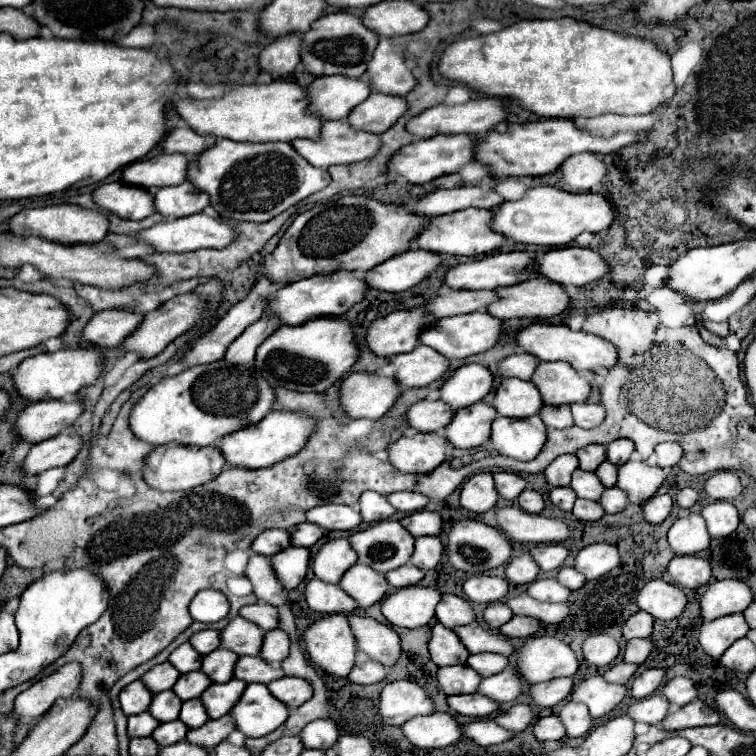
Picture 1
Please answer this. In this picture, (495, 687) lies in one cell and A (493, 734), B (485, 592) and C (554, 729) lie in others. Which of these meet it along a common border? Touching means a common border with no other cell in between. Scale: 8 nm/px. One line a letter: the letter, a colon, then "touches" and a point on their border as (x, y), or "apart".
A: apart
B: apart
C: apart

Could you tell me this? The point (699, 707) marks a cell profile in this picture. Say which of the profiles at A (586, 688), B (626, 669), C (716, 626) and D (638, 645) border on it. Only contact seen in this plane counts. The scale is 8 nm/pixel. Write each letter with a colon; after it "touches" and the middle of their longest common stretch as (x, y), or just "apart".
A: apart
B: apart
C: apart
D: apart

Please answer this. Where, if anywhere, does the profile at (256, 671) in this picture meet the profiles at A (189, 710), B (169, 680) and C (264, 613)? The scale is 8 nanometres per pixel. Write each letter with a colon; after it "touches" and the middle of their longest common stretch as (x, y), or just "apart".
A: apart
B: apart
C: apart

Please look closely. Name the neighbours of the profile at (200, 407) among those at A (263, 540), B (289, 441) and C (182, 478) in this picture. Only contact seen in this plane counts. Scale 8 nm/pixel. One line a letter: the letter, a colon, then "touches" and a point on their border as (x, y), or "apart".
A: apart
B: touches (243, 428)
C: touches (185, 444)

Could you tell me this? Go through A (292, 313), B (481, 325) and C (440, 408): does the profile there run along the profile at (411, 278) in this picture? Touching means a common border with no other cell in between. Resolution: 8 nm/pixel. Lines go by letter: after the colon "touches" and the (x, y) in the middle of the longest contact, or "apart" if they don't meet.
A: touches (365, 280)
B: apart
C: apart

